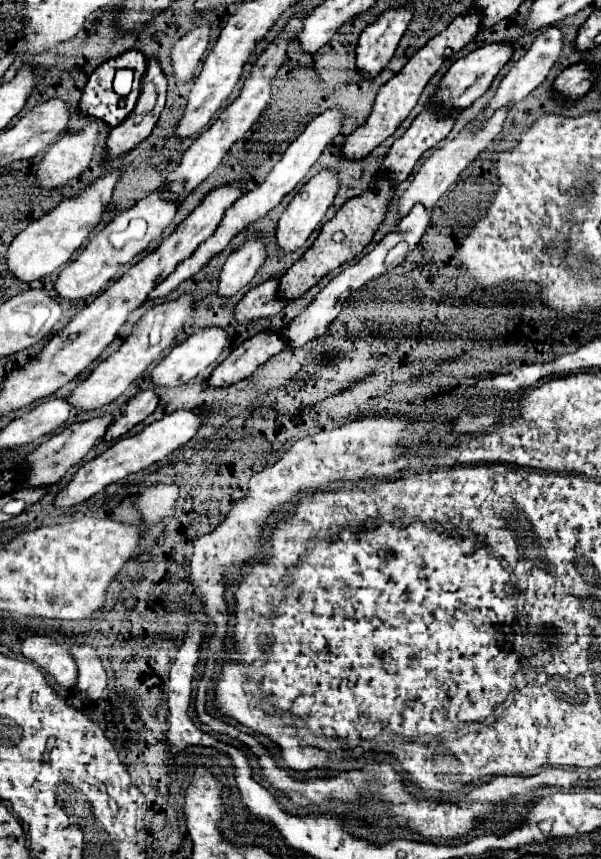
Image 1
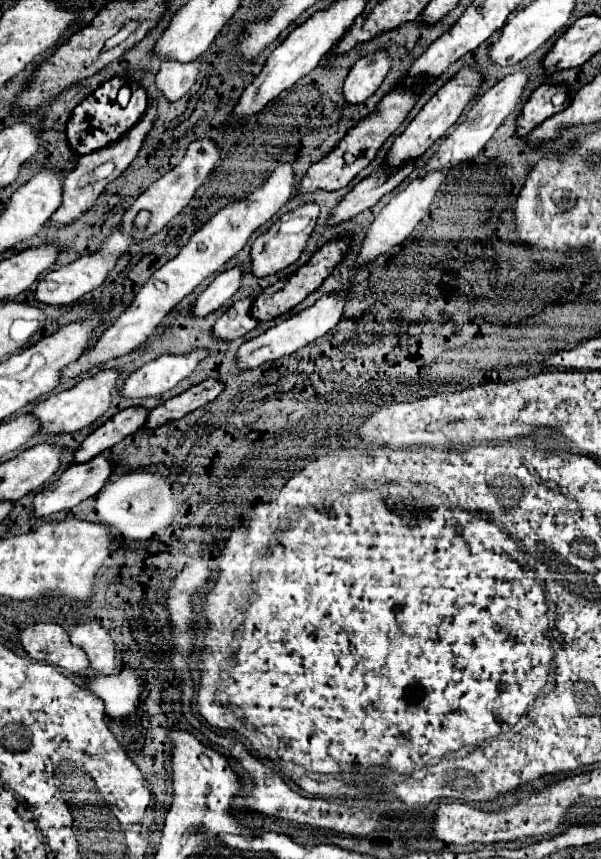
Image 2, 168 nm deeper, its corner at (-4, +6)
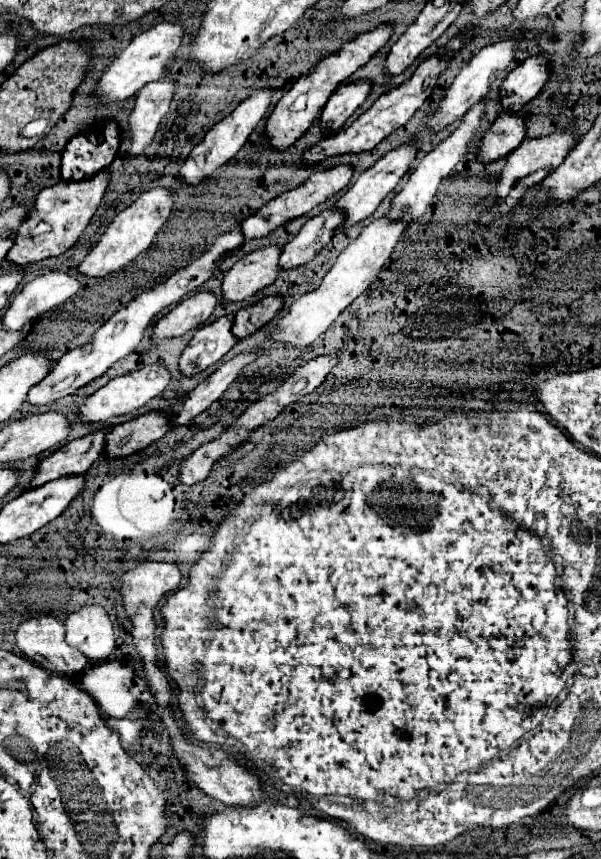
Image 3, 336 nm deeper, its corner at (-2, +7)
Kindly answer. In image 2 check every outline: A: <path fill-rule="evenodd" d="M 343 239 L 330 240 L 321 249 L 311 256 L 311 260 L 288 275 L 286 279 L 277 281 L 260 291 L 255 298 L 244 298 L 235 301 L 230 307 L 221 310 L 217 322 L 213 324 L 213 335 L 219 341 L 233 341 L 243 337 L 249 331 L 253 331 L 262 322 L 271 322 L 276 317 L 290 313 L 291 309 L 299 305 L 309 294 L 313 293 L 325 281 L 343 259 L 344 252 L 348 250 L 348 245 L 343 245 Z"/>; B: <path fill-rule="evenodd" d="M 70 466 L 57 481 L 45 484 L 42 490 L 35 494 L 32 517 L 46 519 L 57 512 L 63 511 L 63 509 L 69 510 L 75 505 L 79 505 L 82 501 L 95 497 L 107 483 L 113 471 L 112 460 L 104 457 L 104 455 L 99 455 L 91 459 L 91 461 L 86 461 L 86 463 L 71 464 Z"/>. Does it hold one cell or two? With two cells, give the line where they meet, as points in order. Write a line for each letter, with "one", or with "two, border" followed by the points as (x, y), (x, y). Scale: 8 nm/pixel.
A: two, border (253, 298), (250, 302), (250, 314), (260, 322)
B: one

